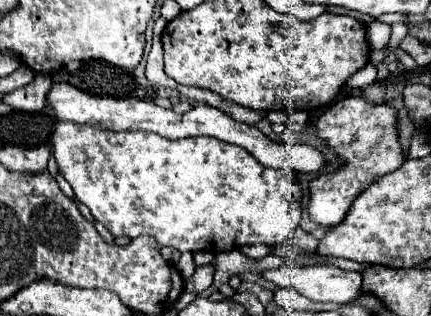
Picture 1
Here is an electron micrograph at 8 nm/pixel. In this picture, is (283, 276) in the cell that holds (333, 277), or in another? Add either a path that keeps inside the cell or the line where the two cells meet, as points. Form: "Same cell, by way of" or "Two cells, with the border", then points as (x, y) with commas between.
Same cell, by way of (332, 281), (299, 273)

